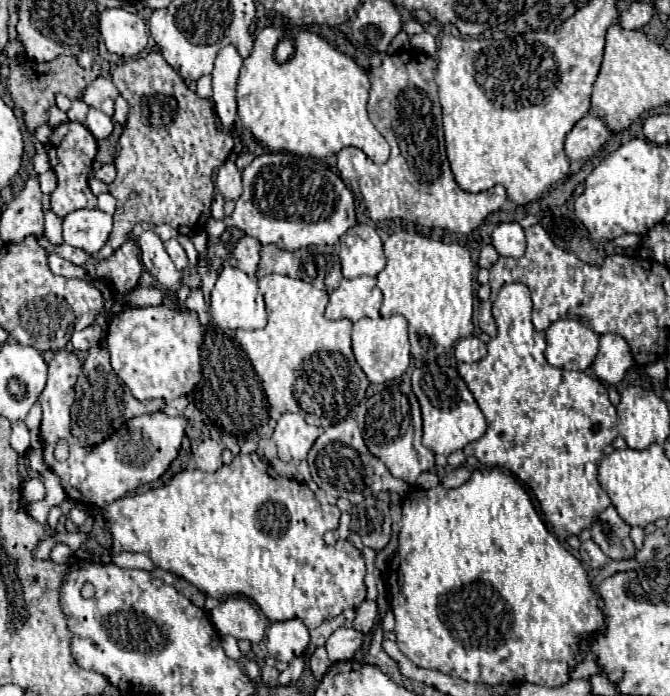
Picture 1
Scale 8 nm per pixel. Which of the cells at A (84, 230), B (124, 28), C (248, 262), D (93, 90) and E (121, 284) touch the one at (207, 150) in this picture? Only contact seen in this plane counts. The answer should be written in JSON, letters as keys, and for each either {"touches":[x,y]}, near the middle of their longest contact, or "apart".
{"A":{"touches":[108,237]},"B":{"touches":[132,58]},"C":"apart","D":{"touches":[115,84]},"E":{"touches":[114,251]}}

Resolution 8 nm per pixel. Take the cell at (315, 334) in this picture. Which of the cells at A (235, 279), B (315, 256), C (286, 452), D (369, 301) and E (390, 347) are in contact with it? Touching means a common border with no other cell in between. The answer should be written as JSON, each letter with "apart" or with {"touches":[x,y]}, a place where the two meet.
{"A":{"touches":[266,317]},"B":{"touches":[297,277]},"C":{"touches":[303,419]},"D":{"touches":[325,310]},"E":{"touches":[358,363]}}

